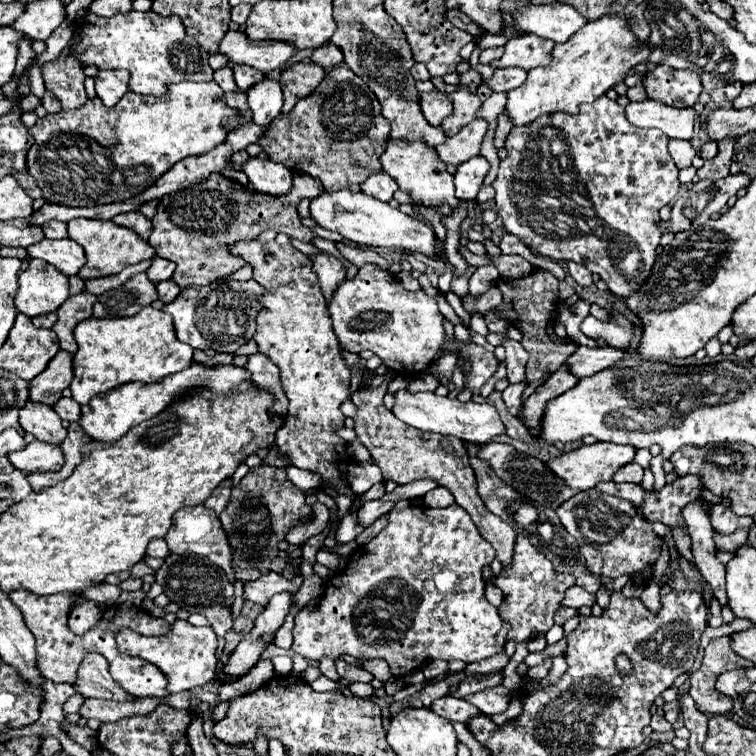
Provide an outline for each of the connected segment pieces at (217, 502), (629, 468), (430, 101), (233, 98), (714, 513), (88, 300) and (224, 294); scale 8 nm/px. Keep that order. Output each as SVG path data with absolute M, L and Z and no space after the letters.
M225 480L225 484L221 484L221 488L217 488L217 492L213 492L213 496L209 500L205 500L205 506L211 508L217 516L225 510L225 506L229 504L229 496L231 496L231 480Z
M633 462L633 464L625 464L625 468L619 468L613 476L613 482L633 482L633 484L641 484L643 480L643 468Z
M421 94L421 110L431 126L441 126L441 122L453 112L453 104L443 94Z
M227 92L225 94L225 100L231 108L237 108L241 112L241 116L245 116L245 120L241 120L241 124L247 124L251 118L249 118L249 106L245 104L245 94L239 92L239 94L233 94L233 92Z
M721 496L721 502L711 508L711 526L717 532L733 532L733 528L749 528L751 524L751 516L737 516L731 510L731 500L727 496Z
M79 292L75 296L69 296L65 300L65 304L61 304L61 308L57 310L57 324L53 326L55 334L59 336L59 344L63 350L67 352L77 352L77 342L75 342L75 336L73 336L73 330L77 326L77 322L85 320L85 318L91 318L93 312L93 302L97 300L95 294L89 294L89 292Z
M213 282L209 286L187 286L179 292L179 296L163 306L163 312L173 316L175 334L181 342L191 348L213 348L217 352L235 352L243 344L247 344L255 336L257 328L257 312L263 308L259 296L263 296L263 286L255 286L255 298L251 292L241 292L241 300L237 292L233 292L225 282Z

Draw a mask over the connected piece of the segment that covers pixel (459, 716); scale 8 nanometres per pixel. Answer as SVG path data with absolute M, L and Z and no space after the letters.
M445 696L441 700L435 700L431 704L431 710L435 710L435 714L439 714L441 718L447 718L449 722L461 722L461 724L469 724L469 720L481 714L473 704L455 696Z

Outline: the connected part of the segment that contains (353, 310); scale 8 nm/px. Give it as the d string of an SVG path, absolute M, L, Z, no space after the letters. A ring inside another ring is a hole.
M373 264L359 268L353 280L345 280L345 284L337 288L329 304L329 314L333 320L333 330L343 348L349 352L371 350L389 370L397 372L399 376L415 378L435 360L451 354L453 348L459 348L457 366L465 376L465 388L481 390L497 370L497 358L493 352L475 342L461 342L455 336L453 340L447 340L445 328L441 324L441 312L431 296L427 296L423 290L405 290L395 276L375 268ZM467 362L471 364L469 372L463 370Z

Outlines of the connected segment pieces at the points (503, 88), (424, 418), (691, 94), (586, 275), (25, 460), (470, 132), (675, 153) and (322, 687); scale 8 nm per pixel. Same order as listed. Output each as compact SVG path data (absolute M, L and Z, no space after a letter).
M499 68L499 70L495 70L495 74L487 82L487 86L493 92L509 92L509 90L521 86L525 80L527 80L527 72L523 68Z
M399 390L395 394L395 406L393 414L403 420L405 424L423 430L423 432L437 432L437 434L451 434L461 438L463 442L471 444L485 444L491 442L497 436L503 436L507 432L505 424L499 418L499 412L491 404L477 404L477 402L459 402L449 400L447 396L435 396L433 392L417 392L411 394L407 390Z
M665 64L655 66L643 80L647 96L651 100L661 100L669 106L685 108L693 106L703 92L703 84L697 72L677 70Z
M567 262L567 270L569 270L569 274L573 276L573 280L577 282L577 284L581 284L581 286L591 286L591 272L585 268L585 266L581 266L581 264L577 264L577 262Z
M33 440L23 450L11 452L9 460L21 472L37 472L37 470L51 472L51 470L61 470L61 466L65 464L61 446L47 444L41 440Z
M477 118L471 124L467 124L465 128L461 128L461 132L457 136L447 138L445 144L441 144L441 148L437 148L437 154L445 164L459 166L465 160L479 154L485 134L487 134L487 120Z
M669 140L669 152L671 152L673 160L679 164L679 168L691 166L693 156L697 154L697 150L693 148L693 144L689 140Z
M321 675L318 679L313 681L313 685L311 684L311 686L313 686L313 690L316 692L324 692L341 687L338 683L335 683L324 675Z

